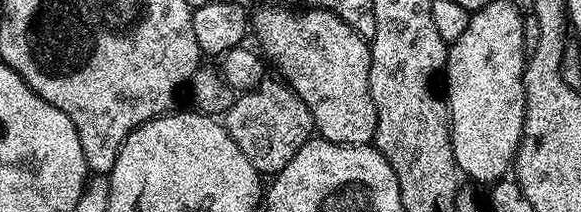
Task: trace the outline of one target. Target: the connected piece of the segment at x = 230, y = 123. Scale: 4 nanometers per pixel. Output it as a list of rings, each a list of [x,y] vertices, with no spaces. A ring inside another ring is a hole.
[[[264,80],[256,89],[240,93],[236,97],[233,108],[229,108],[226,112],[225,125],[233,144],[237,144],[237,148],[241,148],[241,152],[245,152],[249,164],[253,164],[253,168],[263,176],[274,176],[279,173],[281,168],[285,168],[285,164],[289,164],[289,160],[293,160],[293,156],[297,156],[300,148],[306,142],[311,141],[315,130],[315,121],[305,100],[301,96],[297,96],[297,92],[291,90],[290,86],[282,80],[276,80],[276,82]]]

